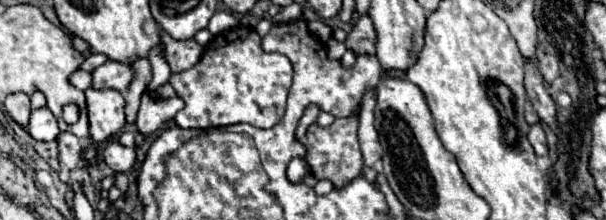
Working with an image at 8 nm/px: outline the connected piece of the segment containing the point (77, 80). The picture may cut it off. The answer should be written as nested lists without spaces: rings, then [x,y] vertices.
[[[78,69],[78,71],[76,71],[72,77],[70,77],[70,83],[72,83],[74,87],[78,87],[78,89],[86,91],[86,89],[92,85],[92,75],[90,75],[88,71]]]

